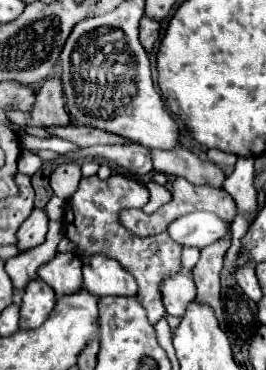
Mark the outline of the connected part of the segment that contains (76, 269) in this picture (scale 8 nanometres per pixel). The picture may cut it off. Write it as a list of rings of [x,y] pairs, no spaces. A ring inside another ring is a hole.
[[[58,252],[38,270],[38,276],[56,292],[56,298],[62,298],[82,288],[82,262],[72,252]]]

